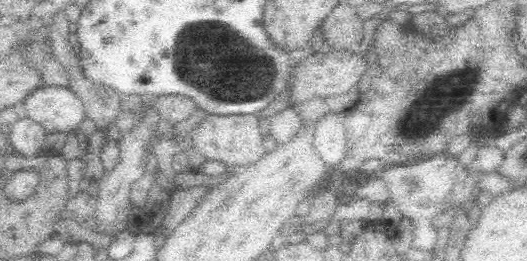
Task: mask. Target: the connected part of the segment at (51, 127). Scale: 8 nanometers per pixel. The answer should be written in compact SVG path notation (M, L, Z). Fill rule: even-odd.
M41 87L25 99L29 117L41 123L49 134L71 135L86 117L86 107L81 97L65 87Z

